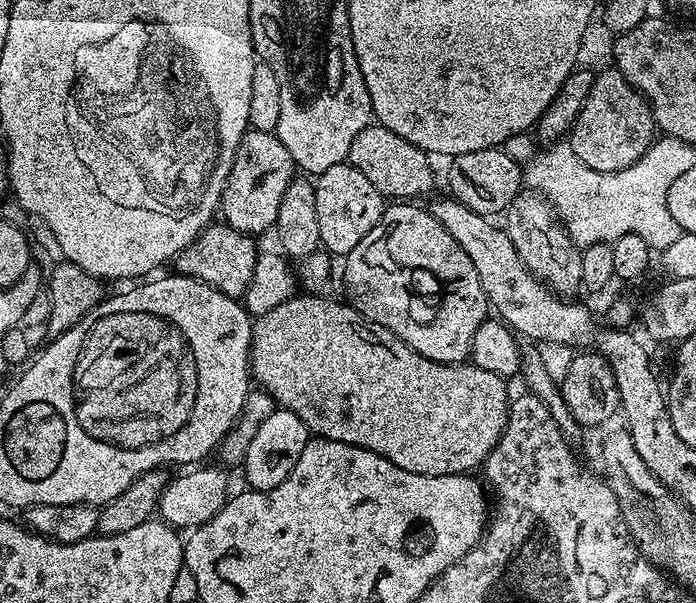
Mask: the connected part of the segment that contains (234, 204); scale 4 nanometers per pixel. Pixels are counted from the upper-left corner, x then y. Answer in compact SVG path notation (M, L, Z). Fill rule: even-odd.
M275 132L244 133L236 160L232 163L230 178L224 187L224 196L220 200L223 219L234 230L257 234L273 227L278 218L278 206L282 206L282 194L293 182L298 169L290 158L290 150L282 146Z

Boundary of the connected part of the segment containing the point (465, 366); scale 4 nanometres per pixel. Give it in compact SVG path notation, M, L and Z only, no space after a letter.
M295 294L282 302L268 313L255 317L252 325L252 345L250 346L250 376L256 380L263 391L272 395L277 405L302 418L306 422L309 433L321 440L333 440L334 442L346 442L354 446L362 446L382 458L392 460L394 466L402 470L410 470L414 474L434 474L435 476L458 476L471 473L483 465L485 458L494 450L498 438L502 438L504 428L508 424L508 409L510 407L510 395L508 396L509 381L498 374L492 374L490 370L482 370L471 362L459 364L443 364L434 362L418 350L406 346L402 338L398 338L390 330L378 326L373 320L368 320L363 314L357 312L351 304L336 300L327 300L322 294Z

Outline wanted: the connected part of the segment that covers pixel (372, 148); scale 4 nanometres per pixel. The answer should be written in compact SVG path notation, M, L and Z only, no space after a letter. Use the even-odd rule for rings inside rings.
M373 122L362 130L362 134L358 134L358 138L354 138L354 142L350 142L347 163L352 164L354 170L358 170L358 174L364 175L369 180L370 186L374 186L374 190L378 190L381 196L395 198L400 202L408 202L413 198L420 198L416 196L426 195L436 184L436 176L432 173L428 160L430 160L429 153L406 142L406 138L398 138L398 134L394 134L394 130L382 126L379 122Z

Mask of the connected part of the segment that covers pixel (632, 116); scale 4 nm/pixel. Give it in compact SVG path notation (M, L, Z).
M609 66L595 73L590 94L574 122L566 143L574 150L574 154L578 154L578 158L582 158L586 166L590 166L590 170L621 172L626 170L626 166L634 166L634 162L638 162L638 158L646 154L657 132L657 126L652 120L652 108L644 95L632 88L630 82L626 82L626 78L621 72L617 72L615 67Z

